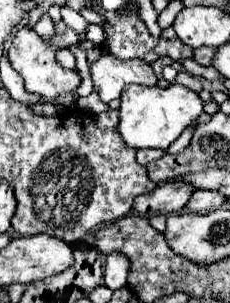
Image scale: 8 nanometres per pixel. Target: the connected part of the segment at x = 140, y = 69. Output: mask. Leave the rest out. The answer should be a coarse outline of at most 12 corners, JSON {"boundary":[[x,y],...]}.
{"boundary":[[103,54],[89,66],[105,104],[127,84],[157,84],[151,64]]}

